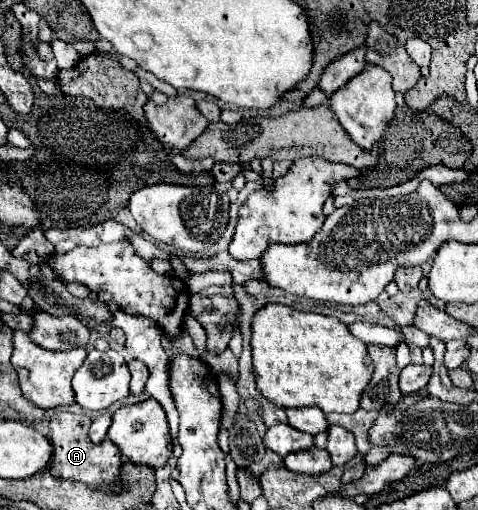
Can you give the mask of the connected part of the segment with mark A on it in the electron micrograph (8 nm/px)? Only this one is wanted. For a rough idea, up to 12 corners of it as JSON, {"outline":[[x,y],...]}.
{"outline":[[87,415],[51,417],[53,477],[115,485],[121,451],[89,439]]}

